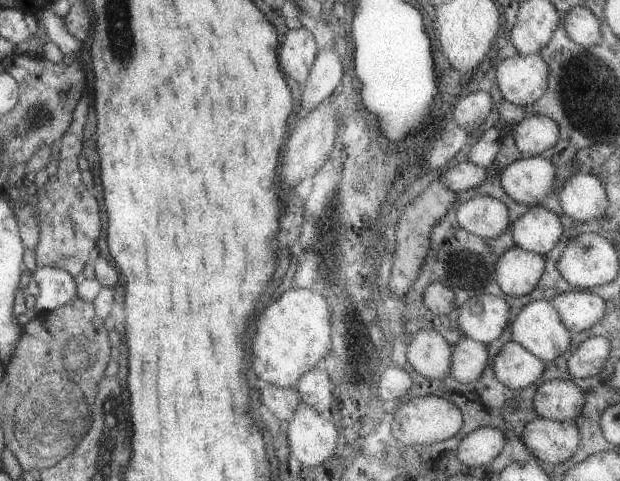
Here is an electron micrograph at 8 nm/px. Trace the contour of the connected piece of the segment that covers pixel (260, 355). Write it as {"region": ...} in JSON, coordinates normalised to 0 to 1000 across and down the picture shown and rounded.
{"region":[[[461,603],[435,636],[429,636],[406,674],[403,769],[426,794],[474,807],[494,773],[516,761],[516,748],[529,740],[532,723],[535,665],[526,624],[510,607]]]}

